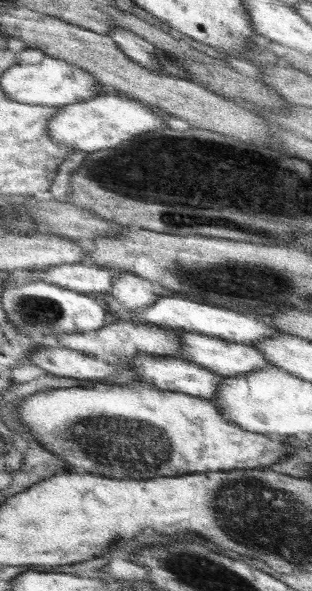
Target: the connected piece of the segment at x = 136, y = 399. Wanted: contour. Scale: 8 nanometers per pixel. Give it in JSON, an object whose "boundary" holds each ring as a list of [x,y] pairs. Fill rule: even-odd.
{"boundary":[[[96,384],[92,388],[88,387],[70,387],[58,386],[60,390],[52,390],[52,392],[40,392],[32,394],[26,398],[21,398],[19,406],[16,410],[20,414],[20,418],[24,421],[24,425],[30,429],[30,438],[39,440],[40,445],[50,451],[62,461],[68,462],[74,470],[88,470],[88,472],[96,472],[110,478],[117,479],[134,479],[134,480],[148,480],[158,477],[175,477],[194,473],[206,473],[212,471],[233,471],[234,469],[260,469],[274,462],[280,462],[282,458],[286,458],[288,454],[294,452],[292,448],[293,440],[276,441],[271,440],[267,435],[262,433],[254,433],[238,427],[232,421],[227,420],[226,416],[222,415],[221,409],[212,400],[203,399],[202,397],[187,395],[183,392],[172,392],[162,390],[152,390],[152,388],[142,388],[140,384],[126,384],[126,386],[106,386],[106,384]]]}

